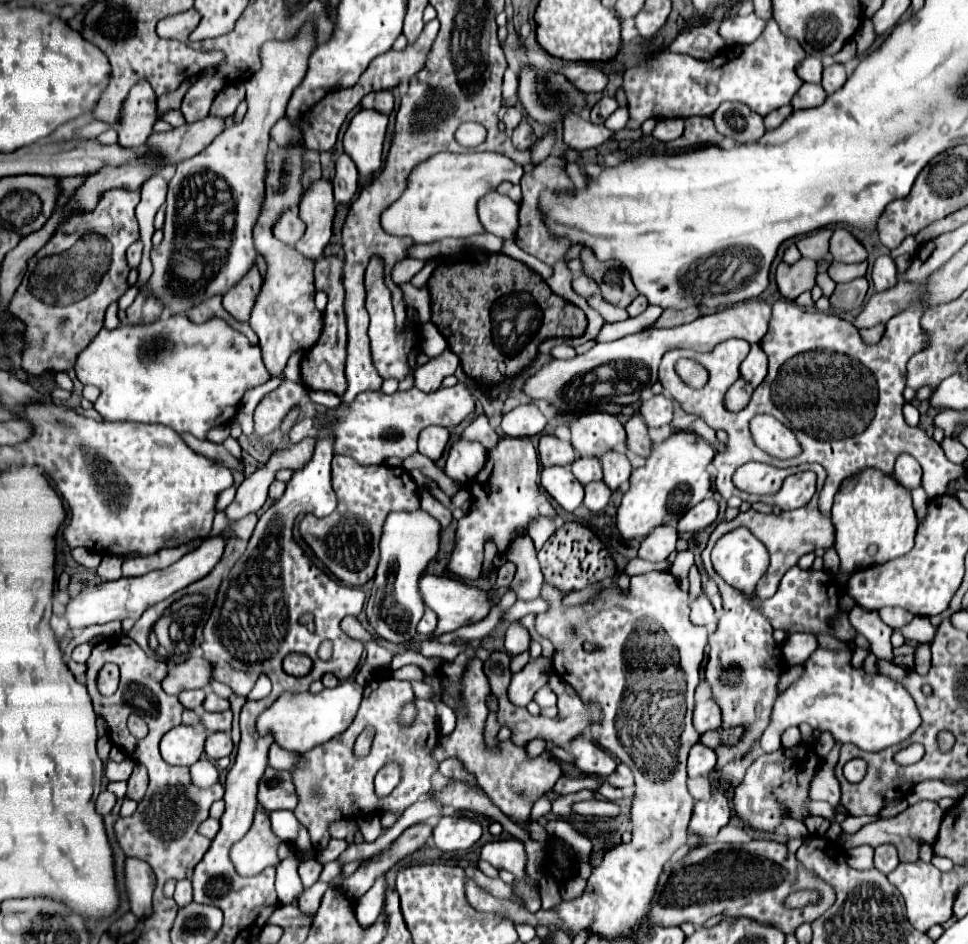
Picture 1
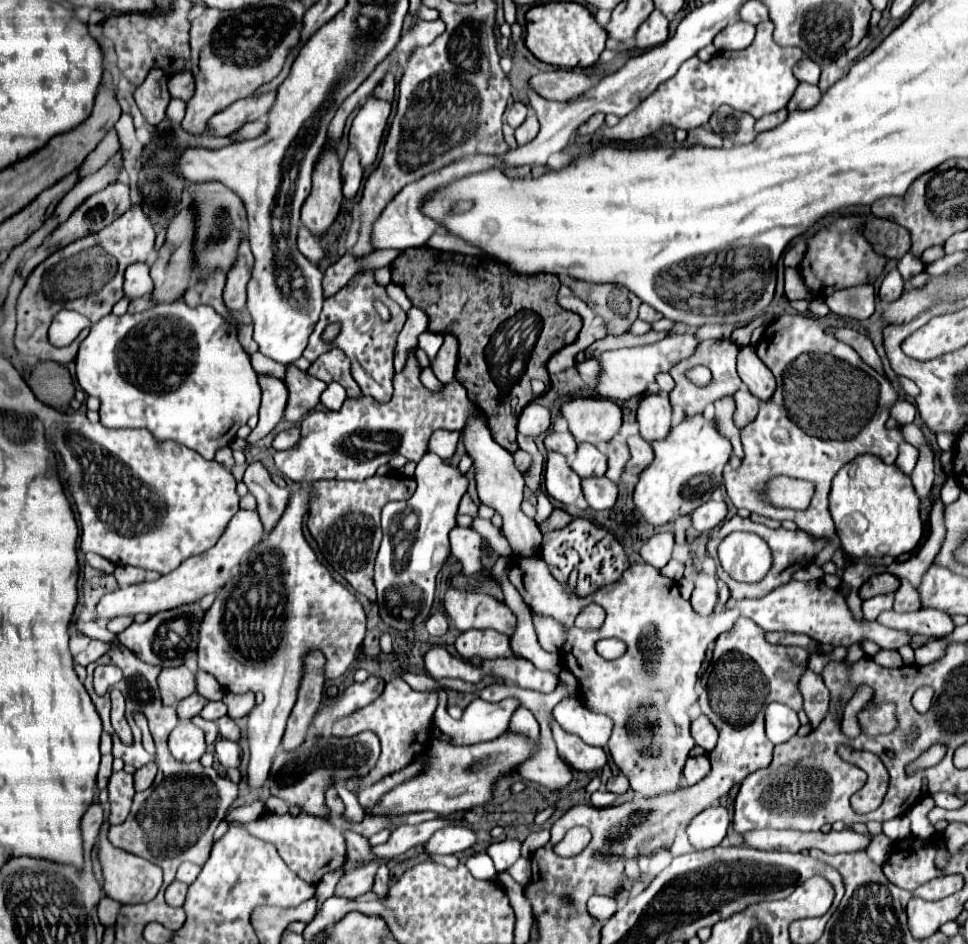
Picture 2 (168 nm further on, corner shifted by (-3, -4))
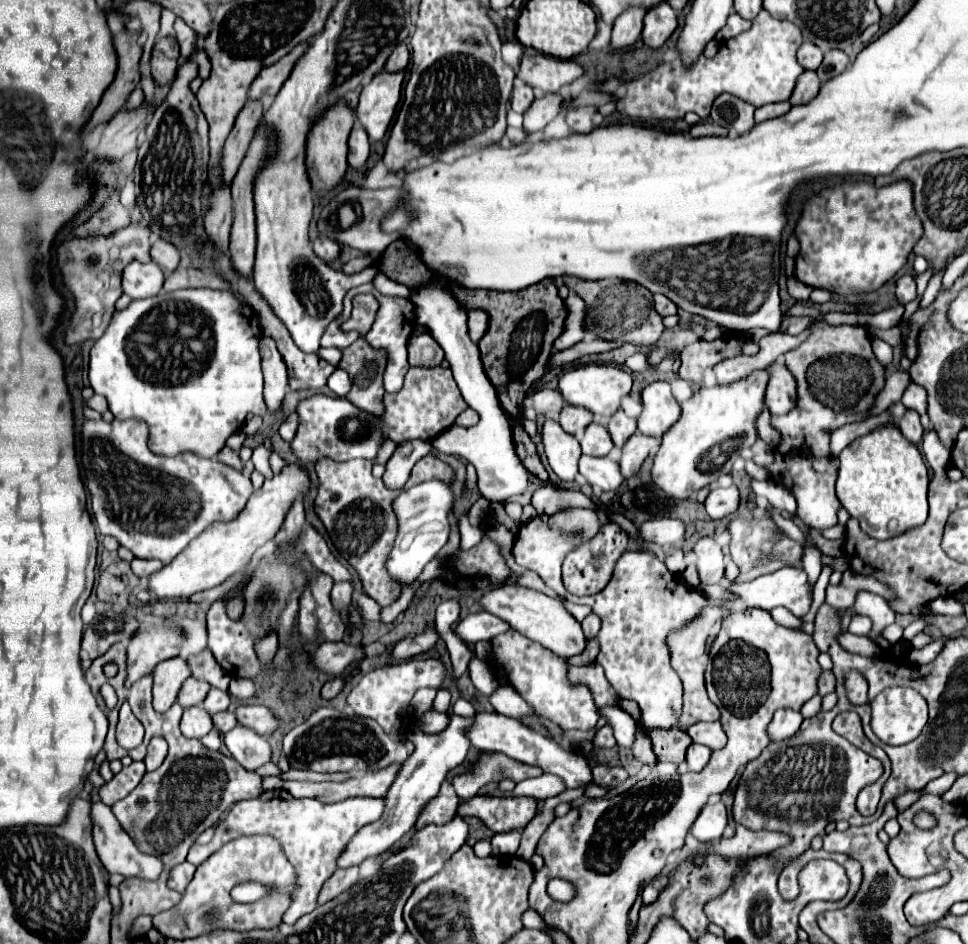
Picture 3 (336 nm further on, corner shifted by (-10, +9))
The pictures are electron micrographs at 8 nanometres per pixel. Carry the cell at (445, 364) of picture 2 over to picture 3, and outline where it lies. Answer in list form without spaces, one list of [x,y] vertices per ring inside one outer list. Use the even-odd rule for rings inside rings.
[[[480,310],[468,312],[468,328],[470,336],[484,336],[484,332],[488,330],[488,316],[484,316],[484,312]]]

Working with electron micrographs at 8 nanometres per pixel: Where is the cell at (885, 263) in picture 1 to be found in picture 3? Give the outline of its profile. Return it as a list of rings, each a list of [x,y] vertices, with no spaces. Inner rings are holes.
[[[902,276],[896,284],[896,298],[900,304],[908,304],[912,300],[916,300],[916,282],[912,276]]]

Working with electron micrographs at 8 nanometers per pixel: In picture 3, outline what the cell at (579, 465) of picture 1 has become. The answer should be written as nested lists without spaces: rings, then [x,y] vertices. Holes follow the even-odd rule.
[[[592,422],[584,434],[580,436],[580,446],[582,446],[582,454],[588,456],[606,456],[612,450],[612,438],[608,434],[608,430],[596,422]]]

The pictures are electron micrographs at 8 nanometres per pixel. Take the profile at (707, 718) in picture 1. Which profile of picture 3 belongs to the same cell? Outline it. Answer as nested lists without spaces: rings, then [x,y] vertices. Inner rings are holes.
[[[698,722],[690,726],[686,732],[692,738],[692,742],[704,744],[710,750],[720,750],[726,744],[726,734],[720,722]]]

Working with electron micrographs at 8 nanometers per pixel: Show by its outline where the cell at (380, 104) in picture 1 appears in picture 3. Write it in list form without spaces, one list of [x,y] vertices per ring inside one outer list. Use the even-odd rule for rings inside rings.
[[[406,44],[396,46],[396,50],[390,54],[390,58],[386,60],[386,72],[398,72],[402,68],[406,68],[410,62],[410,52]]]

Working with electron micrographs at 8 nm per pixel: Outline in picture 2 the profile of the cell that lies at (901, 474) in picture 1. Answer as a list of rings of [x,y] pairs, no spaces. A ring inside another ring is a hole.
[[[903,443],[899,447],[899,457],[895,461],[895,465],[905,473],[901,473],[895,465],[885,465],[881,459],[877,459],[875,455],[861,455],[855,457],[851,463],[847,463],[833,479],[833,487],[831,487],[831,495],[829,495],[829,509],[837,527],[837,537],[841,539],[841,549],[853,557],[853,559],[881,559],[881,557],[901,557],[903,553],[911,553],[921,537],[923,537],[923,525],[919,519],[919,497],[911,485],[911,479],[907,475],[913,473],[915,465],[919,459],[919,451],[909,445]]]

